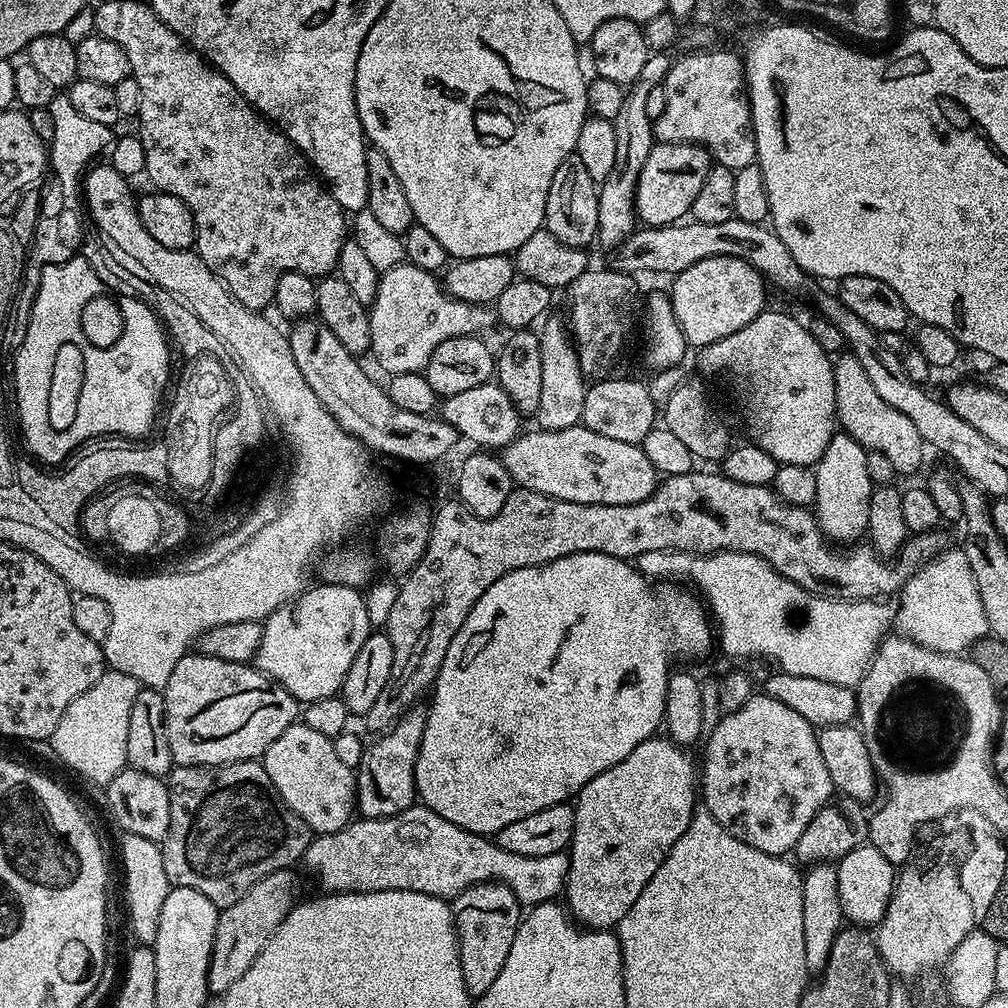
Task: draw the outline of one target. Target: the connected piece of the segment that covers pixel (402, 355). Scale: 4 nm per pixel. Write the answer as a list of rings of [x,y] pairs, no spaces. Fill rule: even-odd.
[[[403,262],[383,269],[378,282],[378,294],[368,308],[370,322],[370,356],[389,377],[423,373],[430,354],[450,338],[474,336],[494,324],[487,307],[455,300],[438,279],[437,273],[418,270],[418,266]]]

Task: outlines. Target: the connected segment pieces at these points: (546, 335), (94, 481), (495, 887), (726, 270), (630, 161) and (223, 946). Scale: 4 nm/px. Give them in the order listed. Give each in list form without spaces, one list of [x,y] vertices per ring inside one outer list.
[[[545,319],[538,328],[542,350],[542,398],[538,398],[538,408],[534,413],[534,419],[540,423],[537,425],[545,432],[566,430],[581,423],[582,402],[586,402],[588,389],[586,377],[578,362],[576,345],[572,343],[567,323],[563,319],[547,320]]]
[[[160,442],[154,446],[140,446],[138,448],[132,448],[130,446],[104,446],[75,460],[76,459],[73,459],[69,465],[61,469],[60,471],[62,472],[58,474],[41,472],[38,468],[40,466],[32,460],[29,460],[30,462],[17,461],[14,466],[14,480],[17,489],[21,490],[21,492],[40,510],[41,514],[47,519],[45,521],[53,529],[68,536],[74,531],[79,531],[81,516],[86,503],[92,500],[98,493],[101,493],[106,487],[125,478],[139,478],[141,481],[152,484],[158,484],[156,482],[162,481],[166,482],[169,479],[168,447]]]
[[[495,882],[470,886],[462,890],[462,894],[453,896],[450,903],[460,947],[462,978],[469,997],[475,998],[490,990],[494,978],[498,978],[498,970],[502,970],[506,954],[510,954],[514,934],[522,919],[522,905],[514,890]]]
[[[706,258],[675,273],[673,280],[676,281],[672,284],[672,290],[670,289],[670,297],[674,318],[677,319],[687,343],[696,350],[704,348],[710,342],[718,342],[718,338],[734,334],[734,330],[742,330],[746,322],[754,322],[754,318],[758,318],[766,308],[766,281],[760,271],[742,258]]]
[[[668,54],[649,55],[646,66],[642,66],[638,78],[634,78],[634,82],[627,85],[624,101],[618,109],[618,118],[611,121],[614,126],[616,157],[614,167],[610,170],[610,178],[606,178],[599,185],[596,231],[598,244],[608,250],[615,249],[617,244],[622,243],[638,227],[636,215],[638,174],[642,174],[642,166],[646,166],[646,158],[650,158],[650,150],[654,143],[654,122],[647,116],[646,102],[649,101],[650,90],[663,85],[672,61],[673,57]]]
[[[283,868],[266,878],[262,878],[234,906],[223,909],[216,927],[216,941],[212,947],[212,957],[208,967],[208,991],[212,994],[223,994],[254,966],[258,954],[266,946],[266,942],[278,930],[278,926],[292,911],[297,903],[295,871]]]

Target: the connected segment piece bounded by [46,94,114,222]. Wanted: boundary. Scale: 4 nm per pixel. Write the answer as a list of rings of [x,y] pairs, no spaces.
[[[58,94],[54,97],[48,103],[48,109],[50,110],[50,118],[54,122],[54,138],[46,148],[50,176],[52,172],[52,185],[48,188],[48,196],[52,200],[60,200],[60,204],[64,208],[76,208],[80,204],[80,208],[74,209],[71,216],[73,221],[80,222],[86,216],[85,209],[81,207],[82,183],[80,184],[80,179],[83,176],[85,179],[90,165],[97,159],[95,156],[103,148],[105,151],[111,145],[114,137],[112,130],[102,126],[102,122],[93,122],[91,118],[85,118],[83,114],[78,114],[78,109],[72,105],[66,94]]]

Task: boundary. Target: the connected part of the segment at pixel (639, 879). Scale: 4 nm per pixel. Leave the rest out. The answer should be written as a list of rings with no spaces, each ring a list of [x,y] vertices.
[[[667,738],[647,740],[634,746],[634,750],[630,750],[630,754],[626,754],[626,758],[622,758],[622,762],[618,762],[614,766],[610,766],[610,770],[602,770],[602,774],[590,778],[590,782],[586,782],[584,789],[576,793],[574,797],[574,834],[572,843],[566,849],[568,881],[564,884],[562,896],[572,919],[577,924],[585,928],[615,929],[616,925],[622,922],[622,918],[626,918],[626,910],[630,910],[630,906],[634,906],[634,902],[638,902],[638,894],[642,894],[642,890],[646,890],[646,882],[650,882],[650,878],[654,878],[654,873],[670,854],[674,842],[678,842],[678,838],[682,838],[682,834],[686,834],[686,826],[690,826],[693,816],[698,811],[698,764],[697,761],[696,764],[692,761],[692,756],[688,752],[691,751],[687,747],[678,745],[675,741]]]

